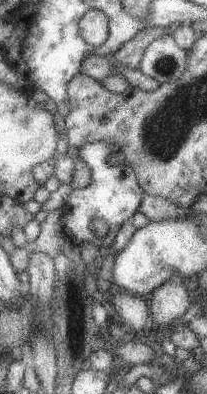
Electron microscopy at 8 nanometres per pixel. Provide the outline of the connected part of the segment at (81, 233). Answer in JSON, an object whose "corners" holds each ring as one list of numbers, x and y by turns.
{"corners":[[108,141,90,142,78,150,78,158,84,161,90,170,90,181,84,188,72,188,61,212,64,233,80,243,88,243,93,236,90,231,91,219,102,219,108,227,120,227,126,220,130,220,140,205,144,193,138,185,133,169,126,162,110,166,106,161,108,155,117,150,118,147]]}

